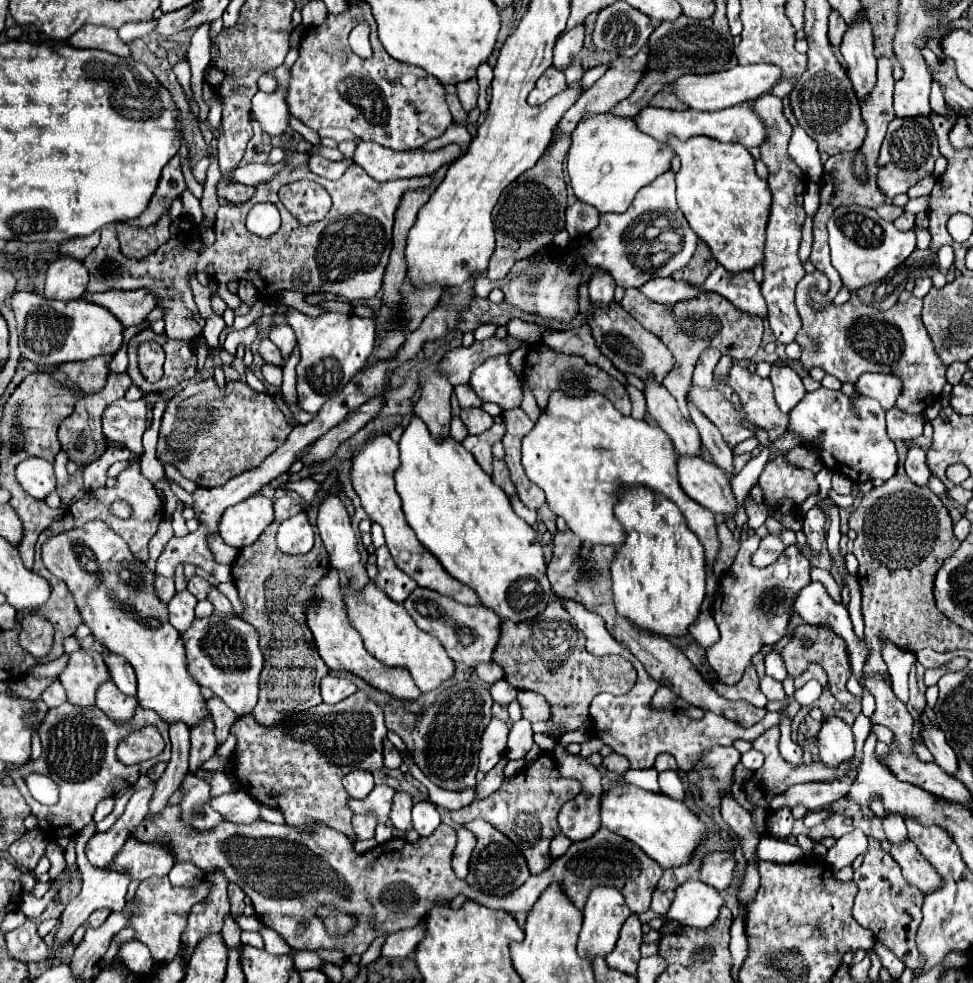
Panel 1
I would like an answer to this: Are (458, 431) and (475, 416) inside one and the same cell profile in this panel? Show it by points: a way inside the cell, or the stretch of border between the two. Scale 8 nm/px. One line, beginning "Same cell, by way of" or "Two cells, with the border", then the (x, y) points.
Two cells, with the border (459, 416), (461, 418), (461, 421), (463, 421), (463, 423), (466, 425), (466, 428), (468, 429), (468, 435)

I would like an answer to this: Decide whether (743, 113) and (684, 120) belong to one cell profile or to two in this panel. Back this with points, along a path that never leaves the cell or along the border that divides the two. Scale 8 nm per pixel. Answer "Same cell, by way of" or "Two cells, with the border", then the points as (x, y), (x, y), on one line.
Same cell, by way of (712, 120)

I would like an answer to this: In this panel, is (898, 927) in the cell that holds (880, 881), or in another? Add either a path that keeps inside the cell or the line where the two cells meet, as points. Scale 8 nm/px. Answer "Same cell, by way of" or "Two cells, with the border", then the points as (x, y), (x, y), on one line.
Same cell, by way of (886, 903)

